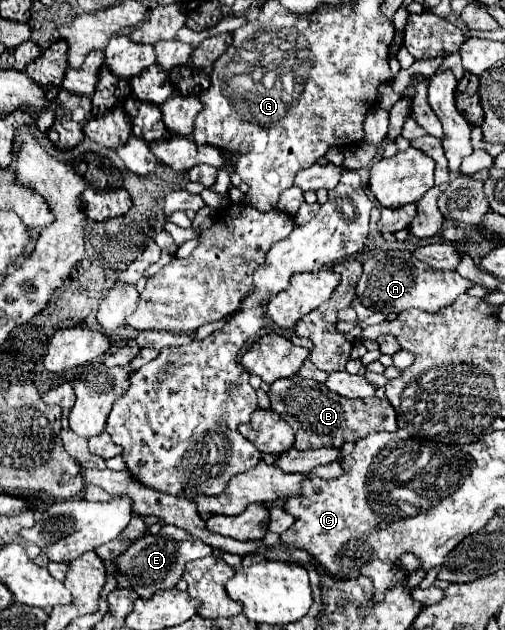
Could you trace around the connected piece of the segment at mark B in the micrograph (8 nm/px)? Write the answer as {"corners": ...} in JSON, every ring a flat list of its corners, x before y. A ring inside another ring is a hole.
{"corners":[[300,375,278,379,268,391,272,411,276,411,296,435,294,447,298,451,322,449,322,447,342,447,348,441,360,441,362,437,378,431,396,431,396,413,386,399,366,397,366,399,346,399,330,393,324,383,314,379,304,379]]}

